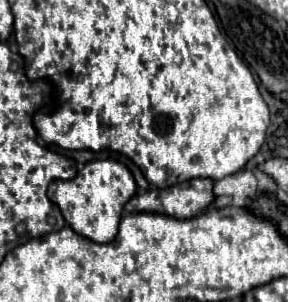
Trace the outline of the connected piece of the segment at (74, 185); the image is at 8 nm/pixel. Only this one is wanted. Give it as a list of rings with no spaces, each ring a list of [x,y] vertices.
[[[91,160],[73,180],[57,180],[49,184],[49,198],[61,208],[65,222],[93,242],[111,242],[115,238],[123,206],[135,194],[135,178],[125,164],[117,160]]]

